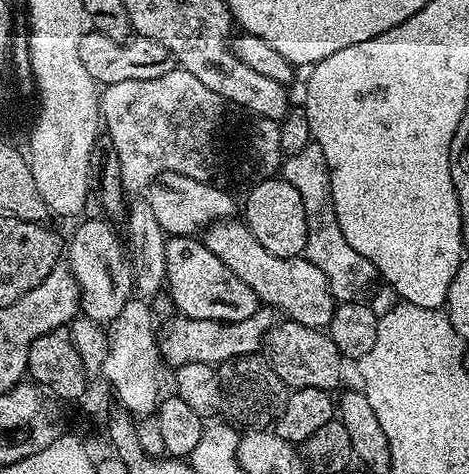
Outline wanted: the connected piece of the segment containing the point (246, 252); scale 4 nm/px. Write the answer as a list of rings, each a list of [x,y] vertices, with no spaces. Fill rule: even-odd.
[[[235,218],[218,220],[216,224],[211,224],[206,232],[202,233],[201,239],[203,245],[213,250],[213,254],[217,254],[217,258],[221,258],[221,262],[225,262],[225,266],[229,266],[229,270],[233,270],[233,274],[237,274],[237,278],[241,278],[241,282],[245,282],[245,286],[249,286],[249,290],[253,290],[253,294],[257,294],[259,301],[266,307],[278,310],[284,317],[295,320],[301,326],[323,330],[330,325],[337,301],[331,295],[325,274],[321,274],[321,270],[317,270],[317,266],[313,266],[313,262],[309,262],[306,255],[277,258],[277,254],[269,254],[269,250],[265,250],[265,246],[261,246],[257,238],[253,238],[246,223]]]

